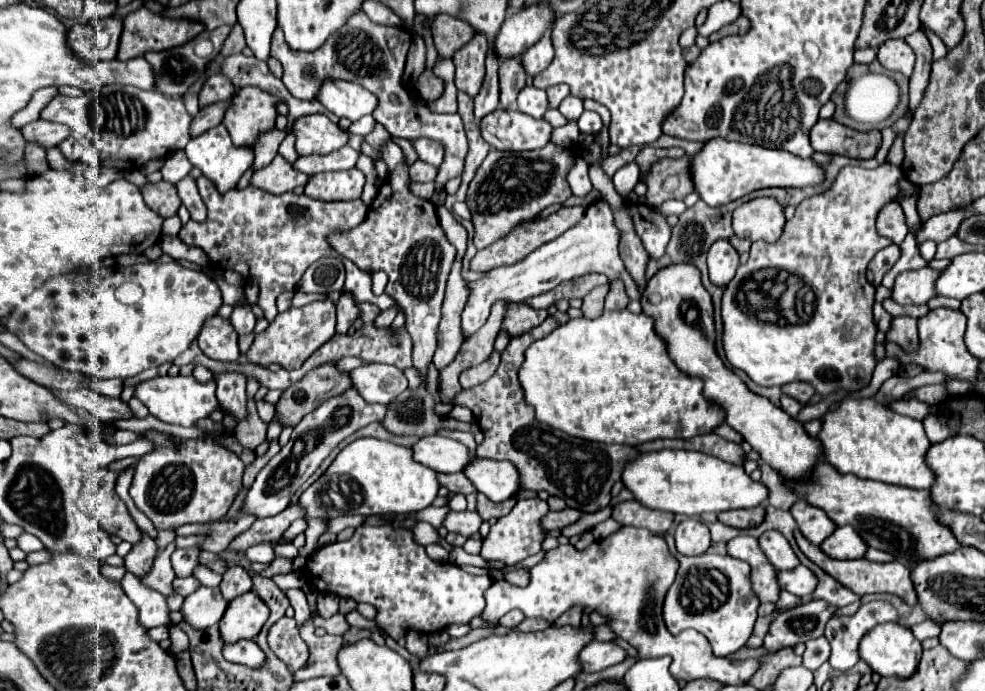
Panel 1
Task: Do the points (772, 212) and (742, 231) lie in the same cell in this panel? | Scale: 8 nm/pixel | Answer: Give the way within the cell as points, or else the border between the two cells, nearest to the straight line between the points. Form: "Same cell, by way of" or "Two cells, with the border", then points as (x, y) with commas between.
Same cell, by way of (756, 221)

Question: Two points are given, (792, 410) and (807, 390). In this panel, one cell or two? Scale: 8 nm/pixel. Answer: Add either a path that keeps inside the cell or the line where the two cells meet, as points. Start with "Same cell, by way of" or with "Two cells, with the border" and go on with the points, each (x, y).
Two cells, with the border (782, 394), (786, 394), (787, 396), (790, 396), (791, 398), (798, 400), (802, 405)

